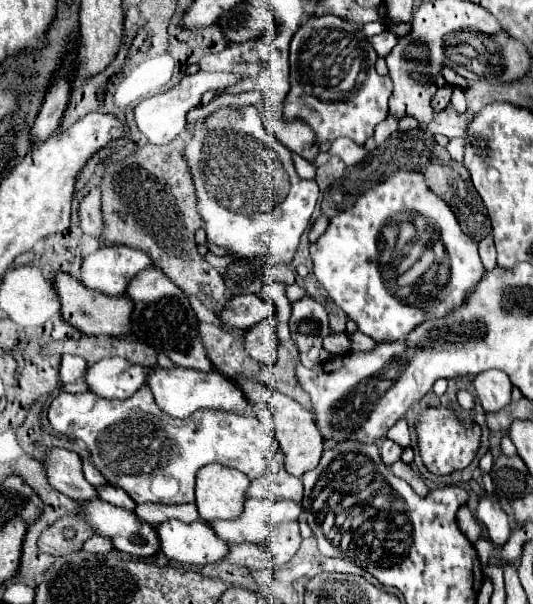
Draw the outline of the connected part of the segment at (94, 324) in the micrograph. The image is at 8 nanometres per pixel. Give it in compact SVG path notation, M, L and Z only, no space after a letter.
M56 274L54 278L54 290L58 294L58 300L62 304L62 318L72 324L76 330L92 336L122 336L126 334L126 324L130 324L130 300L126 296L102 296L100 292L86 290L80 280L72 278L70 274Z

